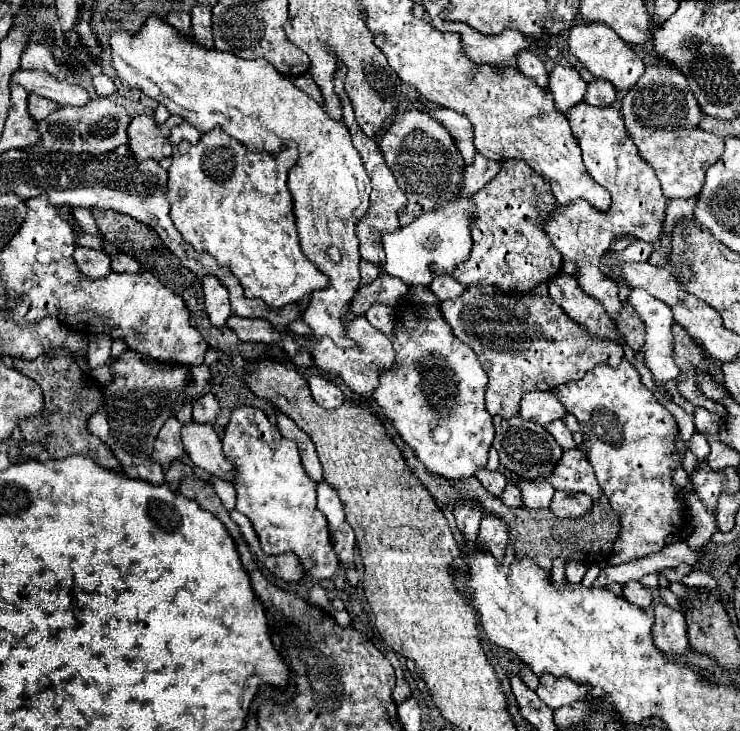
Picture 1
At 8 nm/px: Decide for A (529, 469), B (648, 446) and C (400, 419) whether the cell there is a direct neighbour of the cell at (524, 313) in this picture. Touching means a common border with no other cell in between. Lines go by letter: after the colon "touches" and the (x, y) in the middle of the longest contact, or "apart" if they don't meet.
A: touches (504, 417)
B: touches (588, 371)
C: touches (474, 352)

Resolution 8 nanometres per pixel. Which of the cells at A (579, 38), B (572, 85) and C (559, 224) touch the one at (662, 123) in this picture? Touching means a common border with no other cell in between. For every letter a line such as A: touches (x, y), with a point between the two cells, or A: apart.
A: touches (638, 80)
B: apart
C: touches (640, 155)

